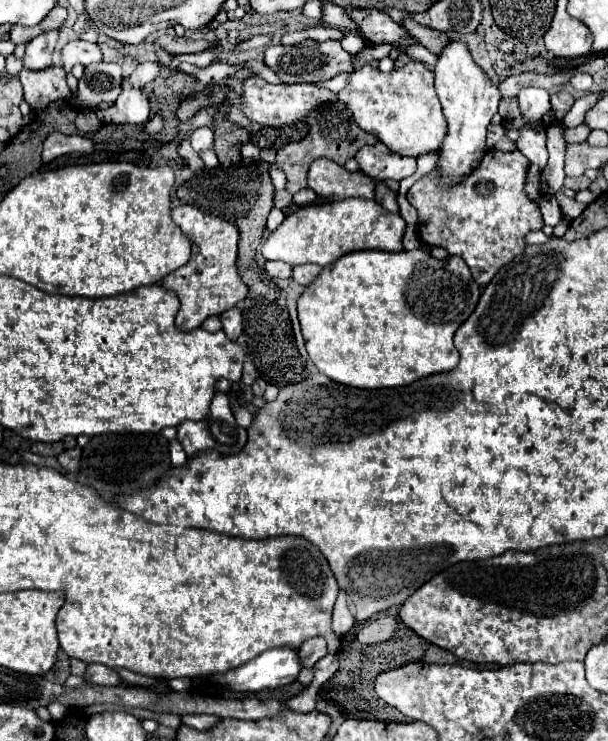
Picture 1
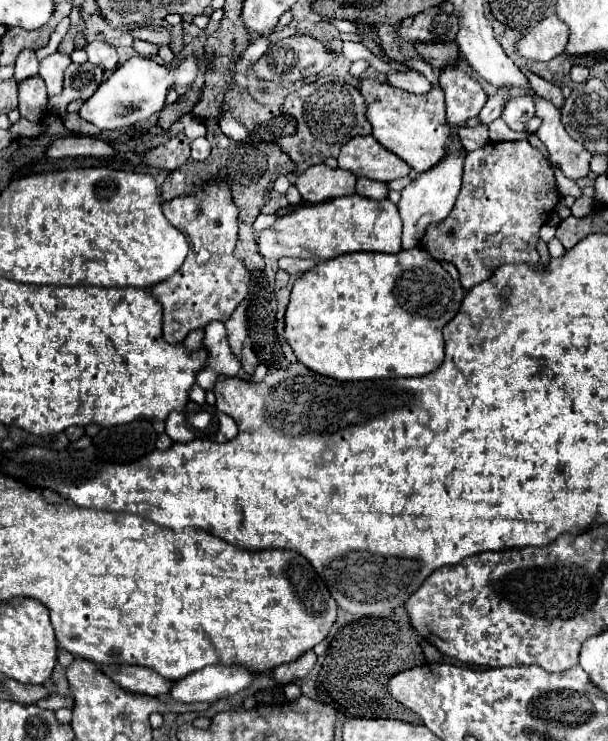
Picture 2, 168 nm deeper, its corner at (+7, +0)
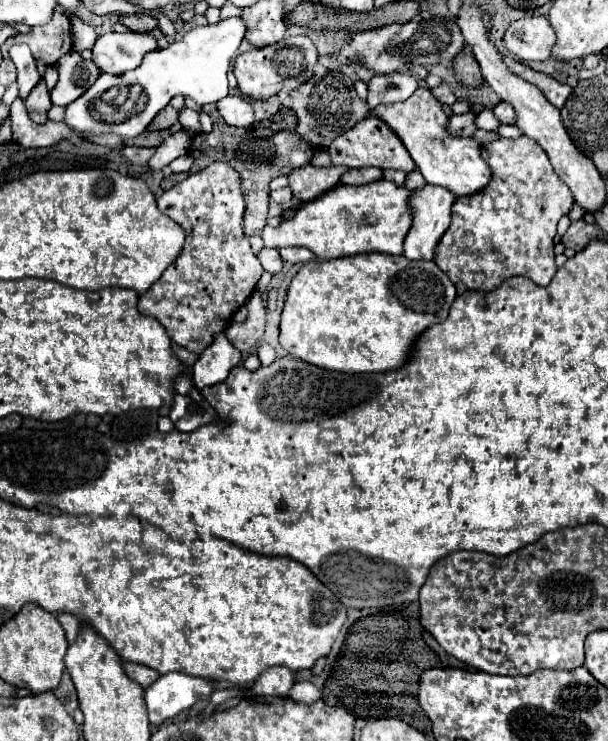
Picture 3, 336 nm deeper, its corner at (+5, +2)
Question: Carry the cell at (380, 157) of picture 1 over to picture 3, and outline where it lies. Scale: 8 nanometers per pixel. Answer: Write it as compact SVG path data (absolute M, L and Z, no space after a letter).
M371 113L367 119L355 123L355 127L351 127L349 131L345 131L343 135L335 137L329 145L329 155L333 165L343 165L343 167L379 167L379 169L403 169L407 173L411 173L415 169L415 163L411 159L411 155L407 153L403 141L399 141L397 133L385 123L381 121L375 113Z

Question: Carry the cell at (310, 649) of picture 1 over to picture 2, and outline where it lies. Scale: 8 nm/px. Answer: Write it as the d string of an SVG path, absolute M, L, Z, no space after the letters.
M305 651L297 661L293 663L285 663L281 667L277 667L273 671L273 677L279 681L279 683L291 683L291 681L297 681L297 679L303 679L315 665L317 661L317 655L313 651Z

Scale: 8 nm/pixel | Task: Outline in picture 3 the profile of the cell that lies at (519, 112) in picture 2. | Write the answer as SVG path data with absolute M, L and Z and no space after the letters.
M499 103L499 105L495 105L493 107L493 113L495 113L495 117L501 121L501 123L505 123L505 125L511 125L511 123L515 123L515 113L511 111L511 105L509 103Z

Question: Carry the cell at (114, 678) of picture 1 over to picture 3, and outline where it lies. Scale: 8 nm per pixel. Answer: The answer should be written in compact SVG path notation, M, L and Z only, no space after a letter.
M125 663L125 673L127 673L129 679L133 679L135 683L139 683L143 689L149 687L149 685L159 677L159 673L153 671L151 667L135 665L135 663Z

